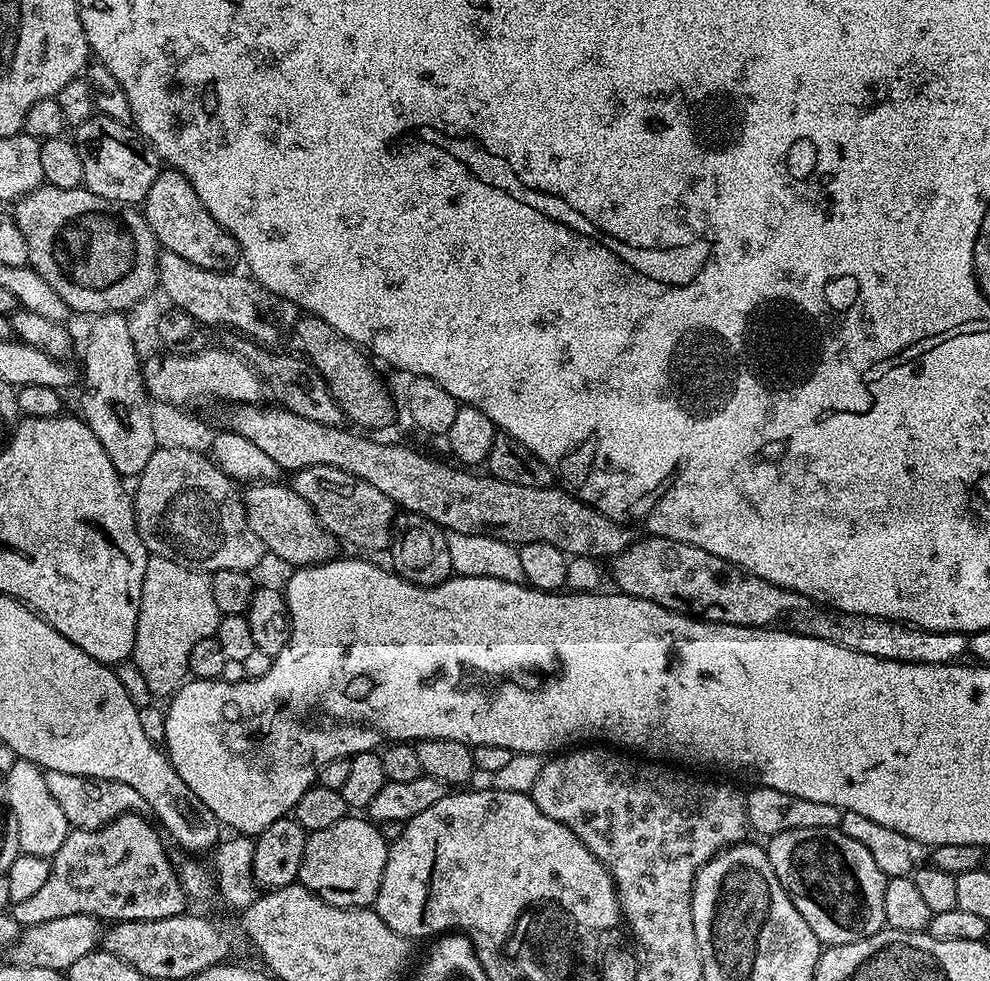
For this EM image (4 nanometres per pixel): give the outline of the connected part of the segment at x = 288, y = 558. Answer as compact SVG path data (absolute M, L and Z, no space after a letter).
M287 483L249 484L243 489L242 499L250 530L258 534L261 545L267 551L269 548L278 559L285 560L291 566L307 566L323 564L337 555L336 537L324 528L310 503Z

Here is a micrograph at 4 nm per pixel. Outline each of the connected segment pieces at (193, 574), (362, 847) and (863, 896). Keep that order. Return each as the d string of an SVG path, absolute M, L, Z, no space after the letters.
M149 555L146 562L146 578L142 578L142 602L138 610L138 630L134 650L130 657L131 663L136 663L144 684L156 696L171 697L188 676L190 649L202 638L215 636L221 614L214 602L212 581L205 573L188 568L178 562L170 562L170 558Z
M349 814L344 819L309 835L306 854L302 854L299 883L318 898L339 908L366 908L375 905L382 870L386 870L389 841L382 838L379 827L367 818Z
M839 828L786 830L767 841L766 851L778 882L821 945L858 942L885 927L886 878L870 858L870 850L846 838Z

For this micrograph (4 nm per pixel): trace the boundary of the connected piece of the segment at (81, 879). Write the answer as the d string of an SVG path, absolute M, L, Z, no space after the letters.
M129 814L114 818L98 830L77 828L69 831L66 842L62 842L50 858L50 878L46 878L45 884L31 898L26 898L26 902L11 905L12 917L22 926L31 926L51 922L54 918L70 918L74 914L94 916L101 922L157 920L185 915L186 897L180 885L177 865L174 860L172 864L168 857L164 849L165 837L158 831L157 825L151 819L144 818L140 814Z

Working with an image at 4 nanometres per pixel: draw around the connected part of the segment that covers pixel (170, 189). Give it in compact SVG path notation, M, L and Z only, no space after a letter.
M161 167L158 178L154 178L154 186L150 186L150 194L146 194L142 205L144 221L154 230L157 242L166 252L178 254L178 258L186 258L186 262L194 262L194 266L202 266L202 270L215 272L231 272L241 263L240 247L233 236L202 206L202 198L194 194L194 186L176 168Z

